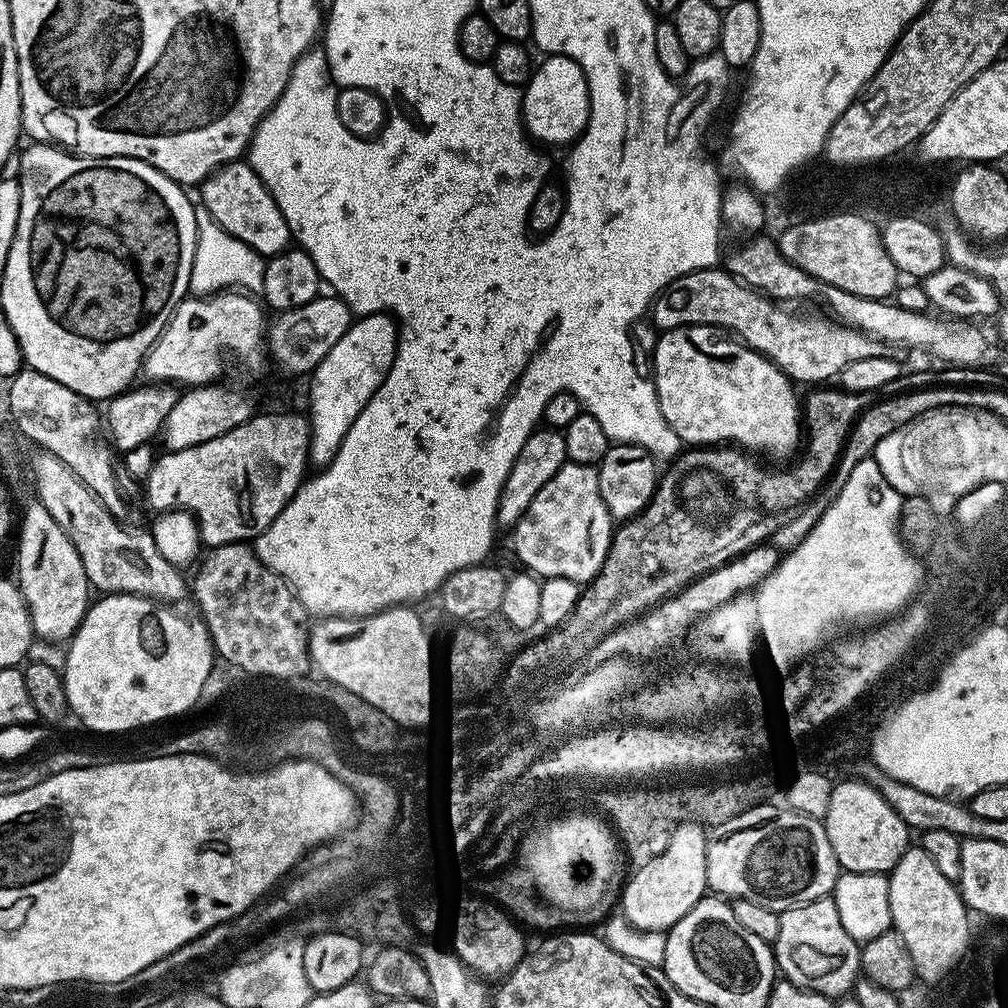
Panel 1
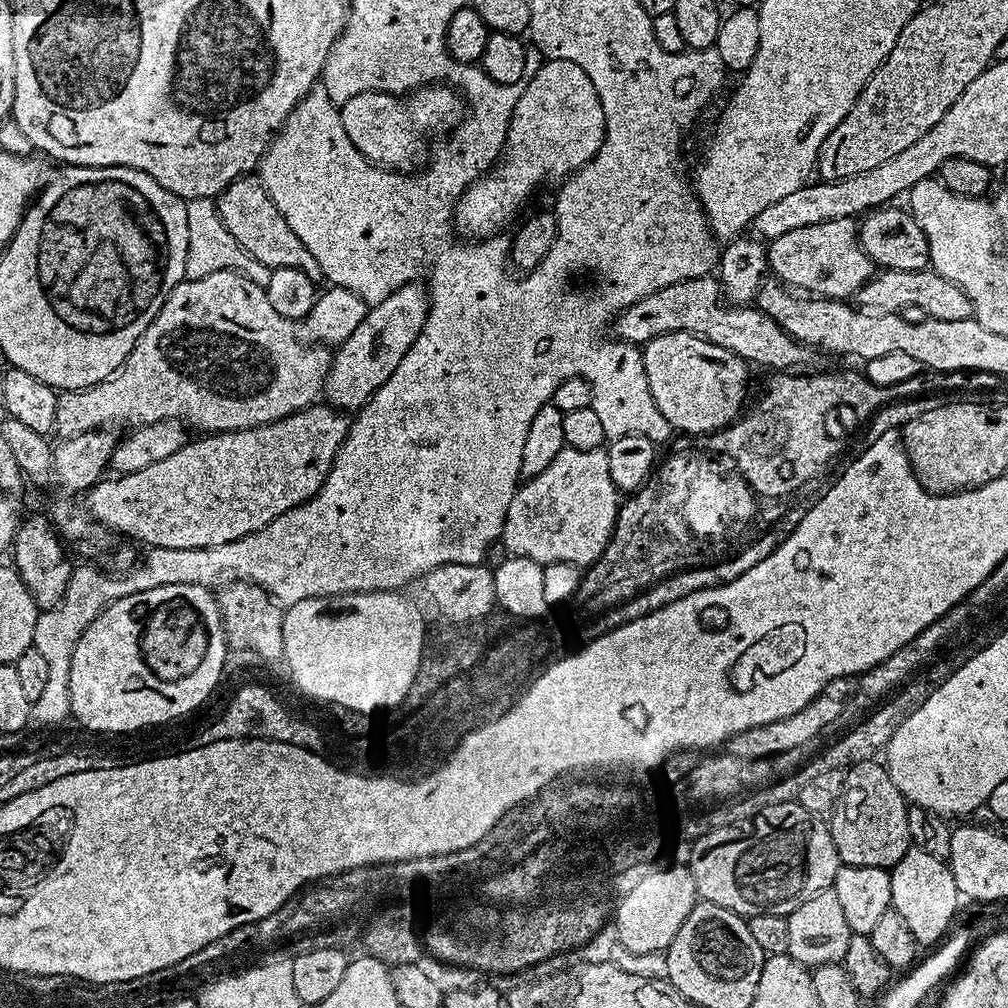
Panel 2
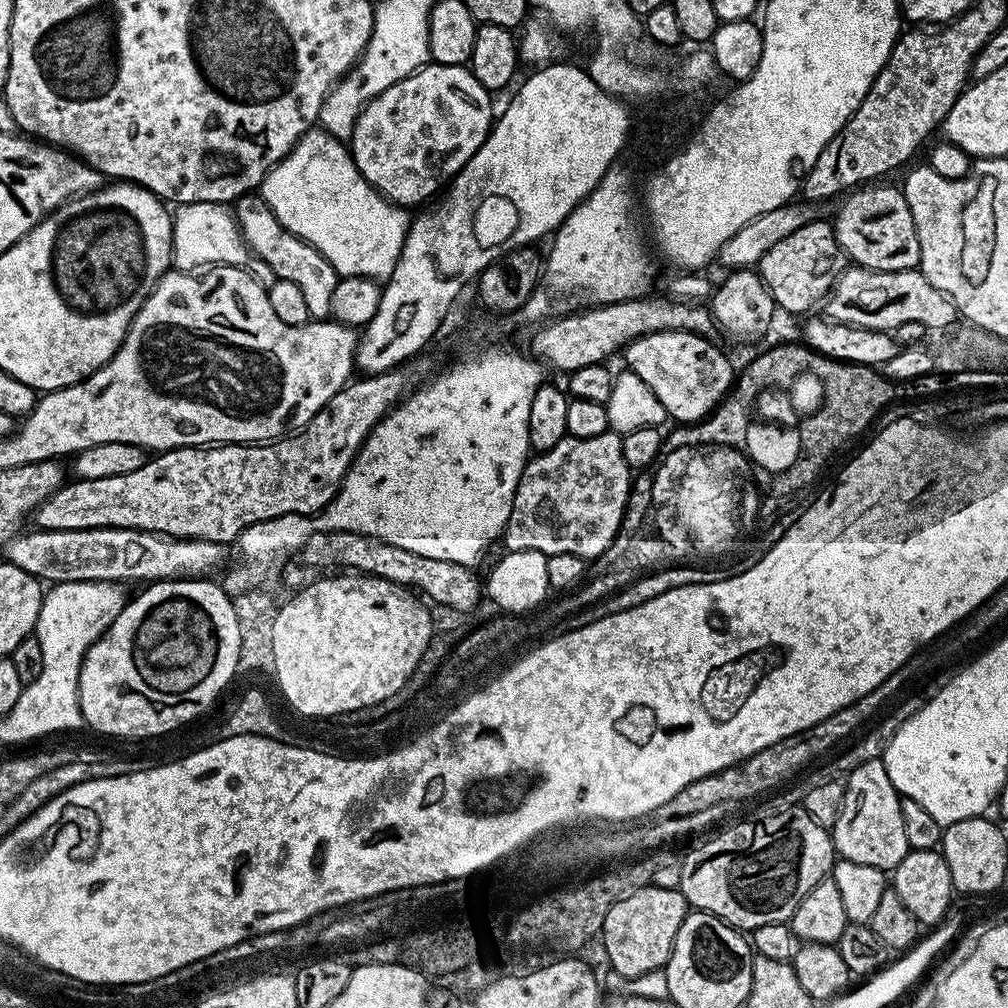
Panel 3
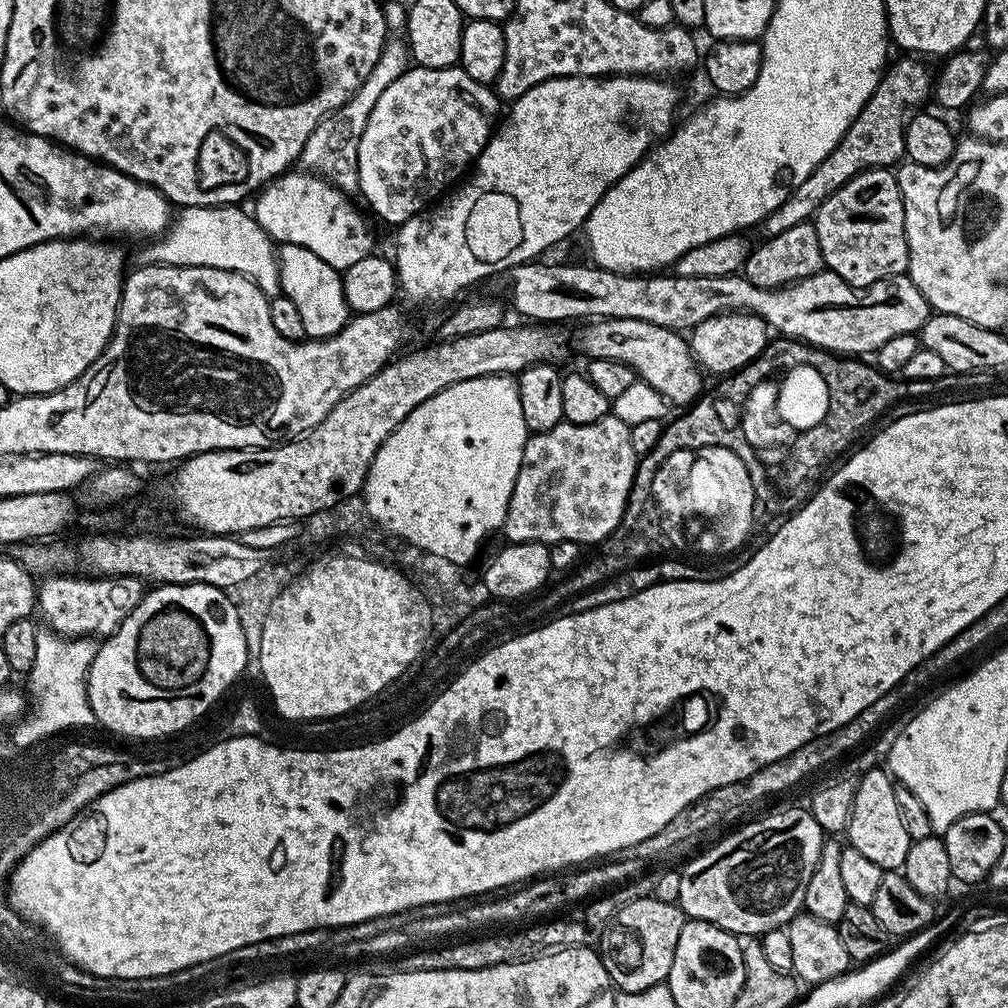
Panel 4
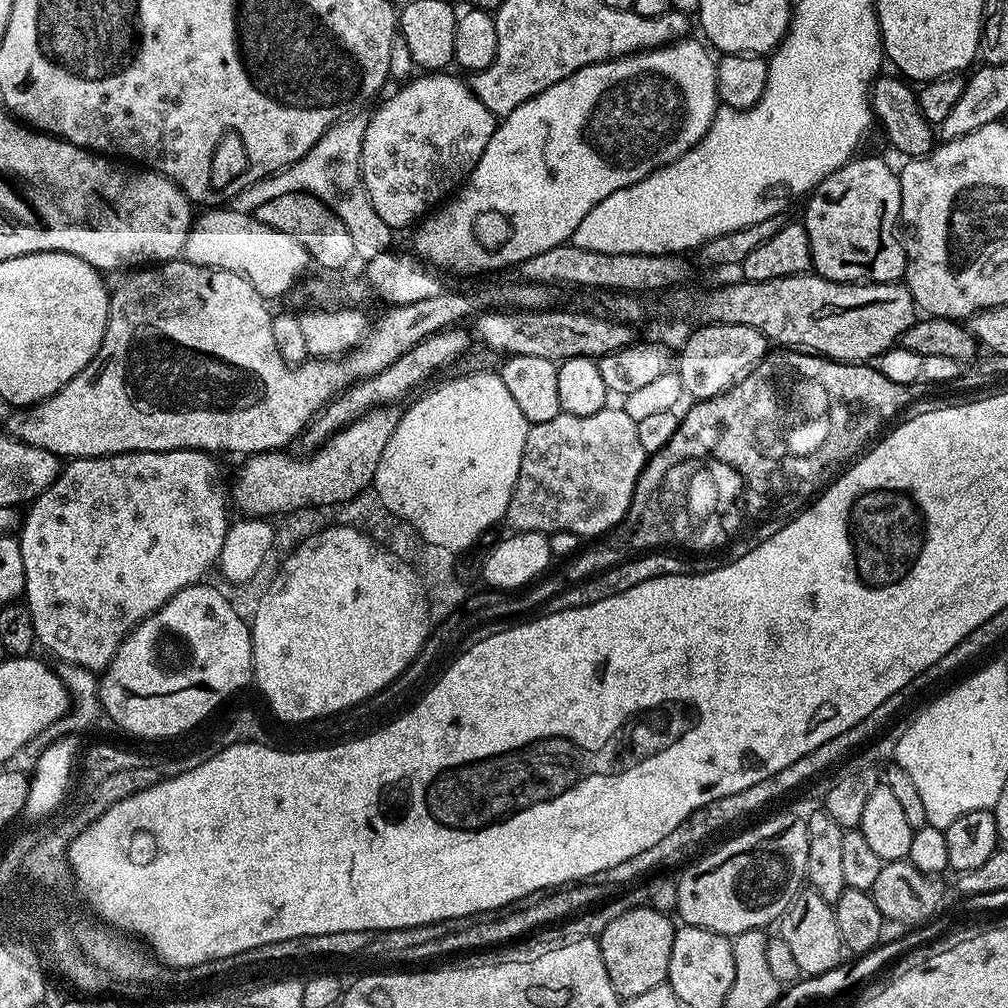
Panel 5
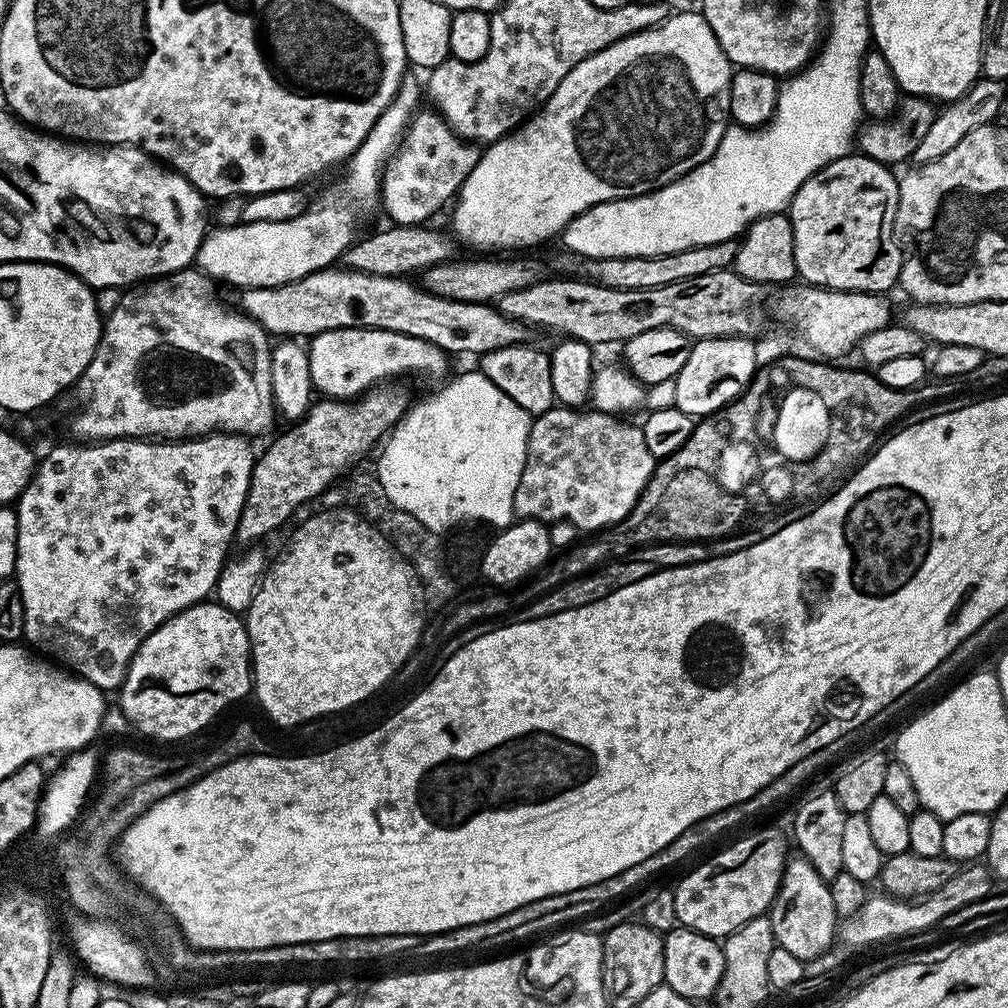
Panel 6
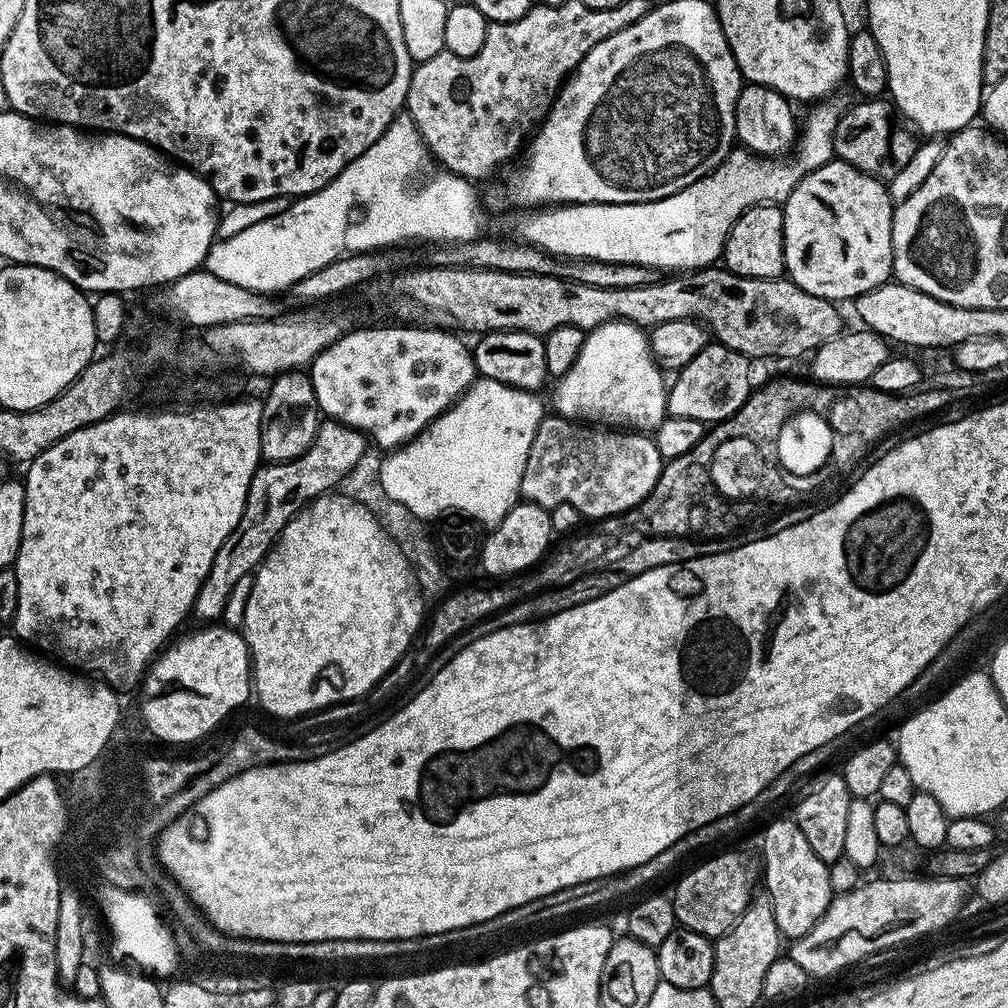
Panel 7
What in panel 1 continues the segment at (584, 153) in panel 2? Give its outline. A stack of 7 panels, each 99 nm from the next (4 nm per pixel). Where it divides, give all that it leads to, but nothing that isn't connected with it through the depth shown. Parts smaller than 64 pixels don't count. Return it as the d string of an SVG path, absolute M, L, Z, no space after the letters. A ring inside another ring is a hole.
M549 55L535 65L522 92L524 127L533 141L568 146L584 135L594 108L593 97L588 97L588 76L581 64L565 56Z

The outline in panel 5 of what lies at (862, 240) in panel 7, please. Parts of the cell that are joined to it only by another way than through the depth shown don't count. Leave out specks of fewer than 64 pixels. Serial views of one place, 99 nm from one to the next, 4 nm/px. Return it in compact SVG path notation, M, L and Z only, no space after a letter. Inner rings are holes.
M864 156L853 158L848 163L842 165L838 170L834 170L822 183L817 184L807 197L808 205L804 208L802 223L806 234L810 238L810 250L812 251L812 268L815 275L825 276L828 280L837 280L839 284L895 284L905 275L906 272L906 248L898 235L898 221L900 218L900 178L897 169L891 168L884 160L879 160L876 156Z

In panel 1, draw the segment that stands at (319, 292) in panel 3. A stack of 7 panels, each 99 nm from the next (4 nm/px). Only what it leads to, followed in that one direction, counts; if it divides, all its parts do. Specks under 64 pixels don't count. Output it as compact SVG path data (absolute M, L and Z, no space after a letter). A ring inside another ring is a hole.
M243 159L223 164L199 185L199 203L234 238L246 242L259 256L271 258L289 247L293 239L282 210L274 202L262 178Z

